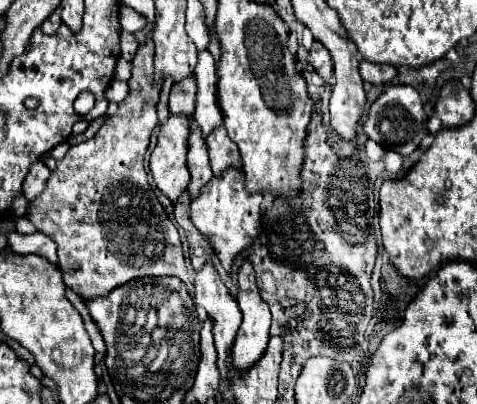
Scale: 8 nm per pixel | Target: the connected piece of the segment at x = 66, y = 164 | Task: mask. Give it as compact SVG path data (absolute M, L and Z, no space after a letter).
M148 34L146 42L138 46L136 56L132 58L132 76L128 80L130 92L118 104L116 116L112 116L88 142L76 144L68 150L64 160L56 164L56 172L48 176L42 194L36 196L28 206L28 220L38 232L52 238L58 246L58 266L64 274L66 286L86 302L108 296L114 288L146 276L178 276L190 286L178 230L152 192L144 170L144 154L150 144L152 130L158 124L156 106L160 102L162 84L164 78L154 74L154 44L152 34Z

